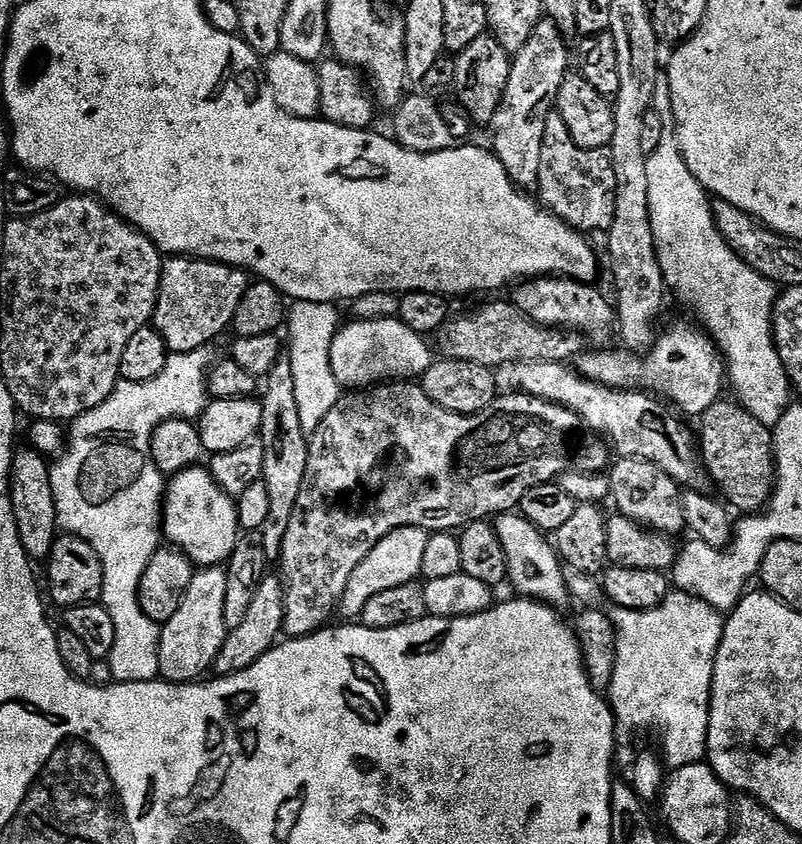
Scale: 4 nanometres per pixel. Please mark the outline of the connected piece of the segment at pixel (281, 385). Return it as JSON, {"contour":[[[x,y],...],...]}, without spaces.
{"contour":[[[280,357],[265,377],[264,383],[266,386],[264,388],[263,385],[260,398],[263,406],[260,443],[264,450],[262,479],[267,487],[267,493],[270,494],[270,512],[260,529],[260,535],[262,535],[260,548],[264,558],[274,564],[281,556],[286,529],[290,526],[290,517],[294,512],[294,506],[297,505],[302,482],[305,481],[309,439],[298,413],[297,390],[289,357]]]}

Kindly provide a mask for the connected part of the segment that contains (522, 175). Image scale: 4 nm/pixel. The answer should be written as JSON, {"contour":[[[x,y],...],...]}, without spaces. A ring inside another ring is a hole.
{"contour":[[[540,19],[526,46],[522,46],[522,50],[512,56],[510,82],[506,82],[504,100],[498,106],[490,125],[491,151],[495,152],[502,162],[512,183],[521,190],[535,189],[540,183],[542,138],[546,134],[546,118],[561,99],[560,87],[564,84],[568,64],[570,68],[570,44],[568,48],[564,40],[567,40],[565,33],[559,32],[553,20]]]}

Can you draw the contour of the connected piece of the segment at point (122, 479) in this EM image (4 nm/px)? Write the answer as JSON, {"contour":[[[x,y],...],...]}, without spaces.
{"contour":[[[199,348],[193,352],[173,352],[169,355],[166,366],[162,370],[162,374],[158,374],[158,378],[150,378],[150,382],[130,382],[129,380],[121,380],[120,383],[116,385],[116,389],[110,394],[110,398],[106,398],[106,402],[102,402],[102,406],[98,406],[94,410],[82,414],[77,420],[71,421],[70,435],[67,437],[66,447],[59,453],[58,459],[55,461],[57,464],[53,463],[51,465],[52,489],[54,490],[54,498],[56,499],[57,525],[59,525],[65,533],[73,536],[81,536],[87,544],[94,546],[94,550],[98,554],[98,558],[104,567],[104,594],[102,603],[110,614],[110,618],[114,621],[114,632],[116,634],[114,650],[108,655],[106,664],[107,667],[112,667],[111,679],[122,684],[126,682],[146,682],[147,680],[157,679],[157,677],[160,676],[158,646],[160,645],[161,625],[156,624],[150,618],[146,618],[146,614],[142,614],[142,606],[140,605],[140,583],[142,582],[142,574],[146,570],[150,558],[162,544],[162,497],[166,492],[165,477],[158,470],[158,466],[154,462],[152,451],[150,450],[152,431],[160,425],[161,420],[195,421],[200,413],[203,412],[204,405],[209,403],[210,400],[208,395],[208,374],[214,363],[214,356],[211,356],[210,353],[211,351],[209,351],[208,348]]]}

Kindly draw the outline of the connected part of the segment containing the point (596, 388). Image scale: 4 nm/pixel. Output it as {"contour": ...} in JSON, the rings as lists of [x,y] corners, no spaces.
{"contour":[[[521,362],[515,365],[514,372],[516,384],[520,387],[517,389],[523,395],[569,408],[574,414],[578,414],[578,418],[582,418],[587,431],[595,432],[607,441],[617,457],[636,456],[640,460],[649,460],[666,470],[677,482],[683,481],[684,455],[691,444],[693,447],[693,437],[691,440],[687,430],[680,425],[681,417],[671,416],[658,401],[651,400],[656,398],[647,391],[608,388],[604,384],[587,380],[567,363]]]}

